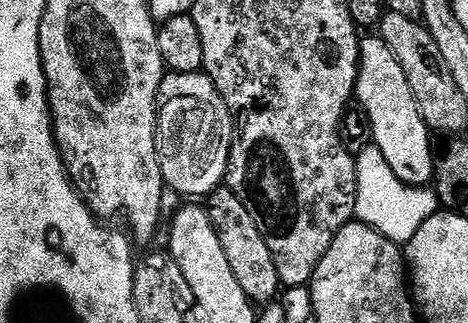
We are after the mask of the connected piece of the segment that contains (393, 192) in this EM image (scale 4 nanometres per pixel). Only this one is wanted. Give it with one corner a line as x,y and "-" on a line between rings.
376,145
367,146
363,152
355,155
356,159
356,213
355,217
361,222
365,222
370,228
374,228
382,236
397,244
407,244
412,239
414,232
426,224
441,209
440,200
436,196
435,189
428,186
411,186
398,176
394,176
394,168
386,164
382,152

